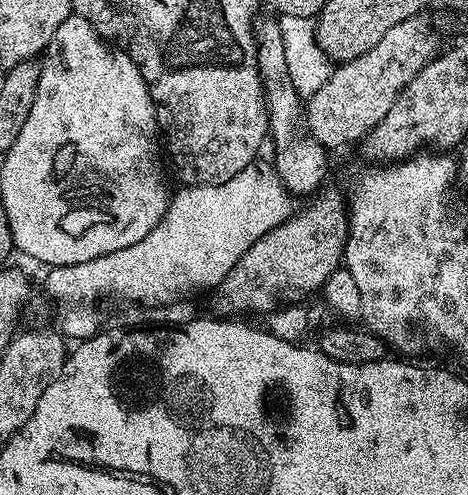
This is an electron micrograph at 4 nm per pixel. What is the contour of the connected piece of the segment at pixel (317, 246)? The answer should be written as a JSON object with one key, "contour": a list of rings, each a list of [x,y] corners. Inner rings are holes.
{"contour":[[[317,197],[315,200],[312,200],[317,200],[317,202],[310,203],[305,210],[297,209],[295,213],[293,213],[292,217],[286,219],[281,226],[268,232],[266,236],[262,236],[262,240],[255,242],[255,244],[253,244],[253,246],[251,246],[251,248],[246,252],[246,256],[242,256],[242,260],[238,260],[238,264],[234,264],[234,268],[231,272],[229,272],[227,276],[220,281],[220,285],[215,287],[214,290],[214,295],[216,294],[216,306],[221,310],[221,312],[219,311],[221,315],[244,316],[244,313],[246,313],[247,310],[264,310],[263,312],[271,312],[277,309],[281,303],[292,304],[297,300],[304,300],[304,297],[306,297],[307,294],[312,294],[315,290],[317,293],[317,291],[324,287],[326,280],[335,270],[341,269],[342,259],[344,257],[344,245],[348,239],[348,211],[346,209],[346,202],[345,199],[343,202],[340,198],[319,198],[320,197]]]}

